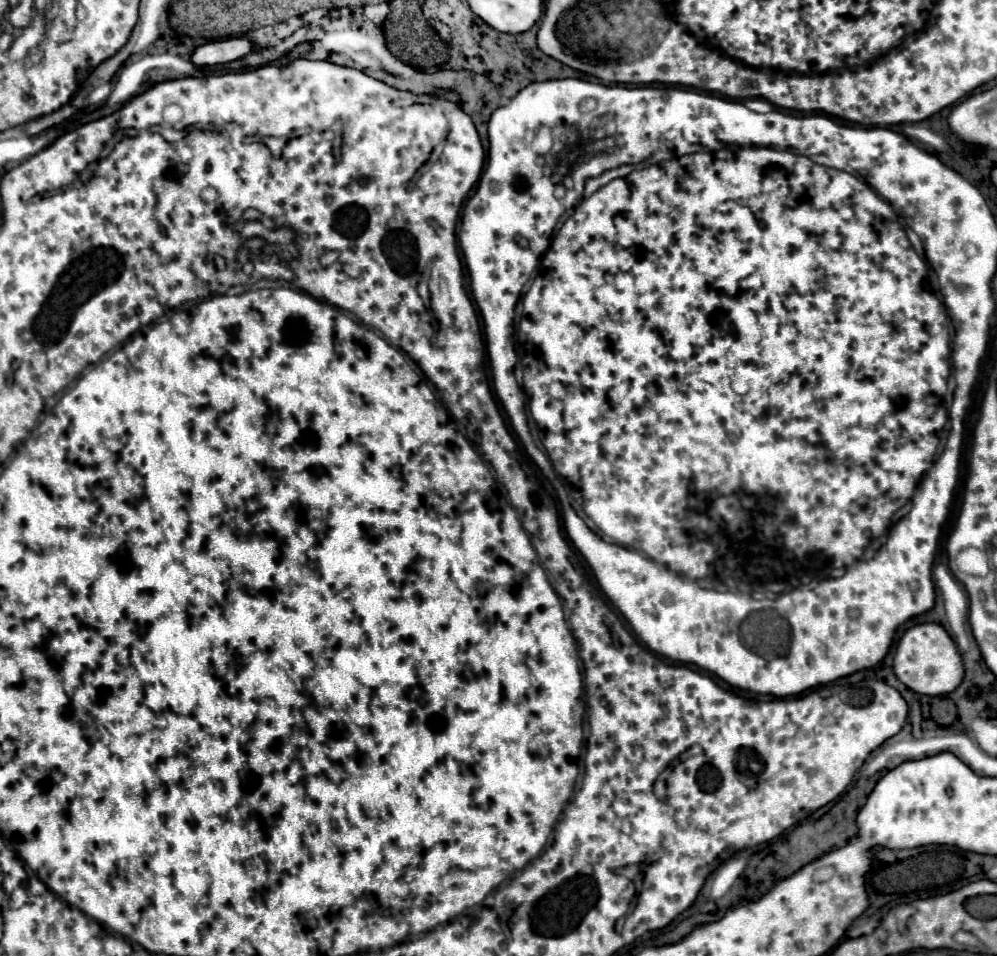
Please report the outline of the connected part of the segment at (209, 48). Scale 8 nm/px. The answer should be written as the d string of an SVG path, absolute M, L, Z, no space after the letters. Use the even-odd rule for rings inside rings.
M228 38L228 40L214 40L204 46L198 46L190 54L190 62L194 66L216 66L224 62L232 62L236 58L242 58L252 48L250 40L246 38Z

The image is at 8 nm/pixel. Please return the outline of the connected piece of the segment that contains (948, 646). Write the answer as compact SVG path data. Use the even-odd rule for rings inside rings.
M934 622L918 624L904 632L904 636L896 646L892 668L902 684L906 684L910 690L924 696L950 694L962 682L962 676L964 676L962 658L958 654L954 640L940 624L934 624Z

